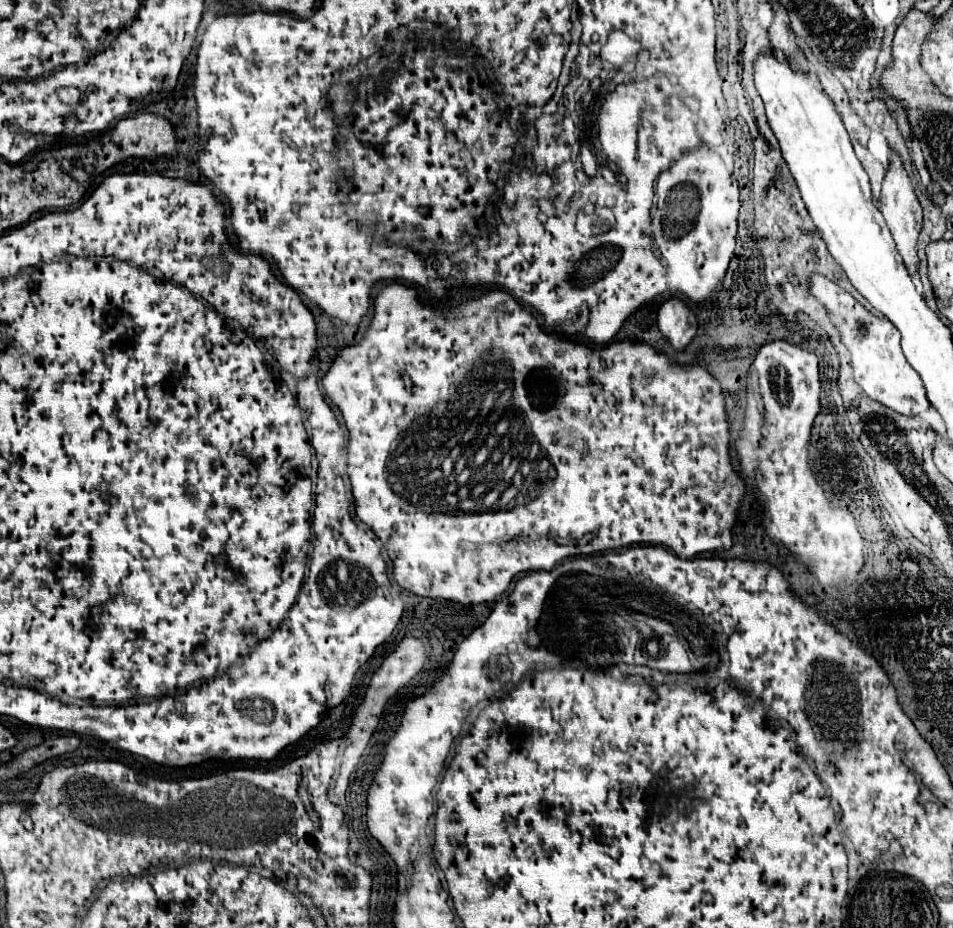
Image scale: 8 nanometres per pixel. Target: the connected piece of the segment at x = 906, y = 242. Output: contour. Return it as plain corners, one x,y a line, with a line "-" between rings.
897,152
891,154
889,166
885,170
885,180
883,180
883,188
881,188
881,214
891,230
891,236
897,244
897,250
901,254
901,258
905,260
905,266
909,272
917,272
919,270
919,260
917,260
917,238
921,232
921,204
915,196
913,184
909,174
903,168
903,160

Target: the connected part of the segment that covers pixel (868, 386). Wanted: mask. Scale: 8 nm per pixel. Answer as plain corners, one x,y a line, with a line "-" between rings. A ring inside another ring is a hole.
815,274
811,276
811,292
825,304
829,310
831,322
839,328
839,334
843,338
843,344
849,348
853,356
853,372
855,382
865,390
865,394
871,400
877,400
895,412
903,416
917,416
925,410
929,410
929,400
925,398
923,382
915,370
907,364
903,352
901,352
901,336
899,330
885,318
873,316
869,310
865,310
847,290
843,290
833,280

